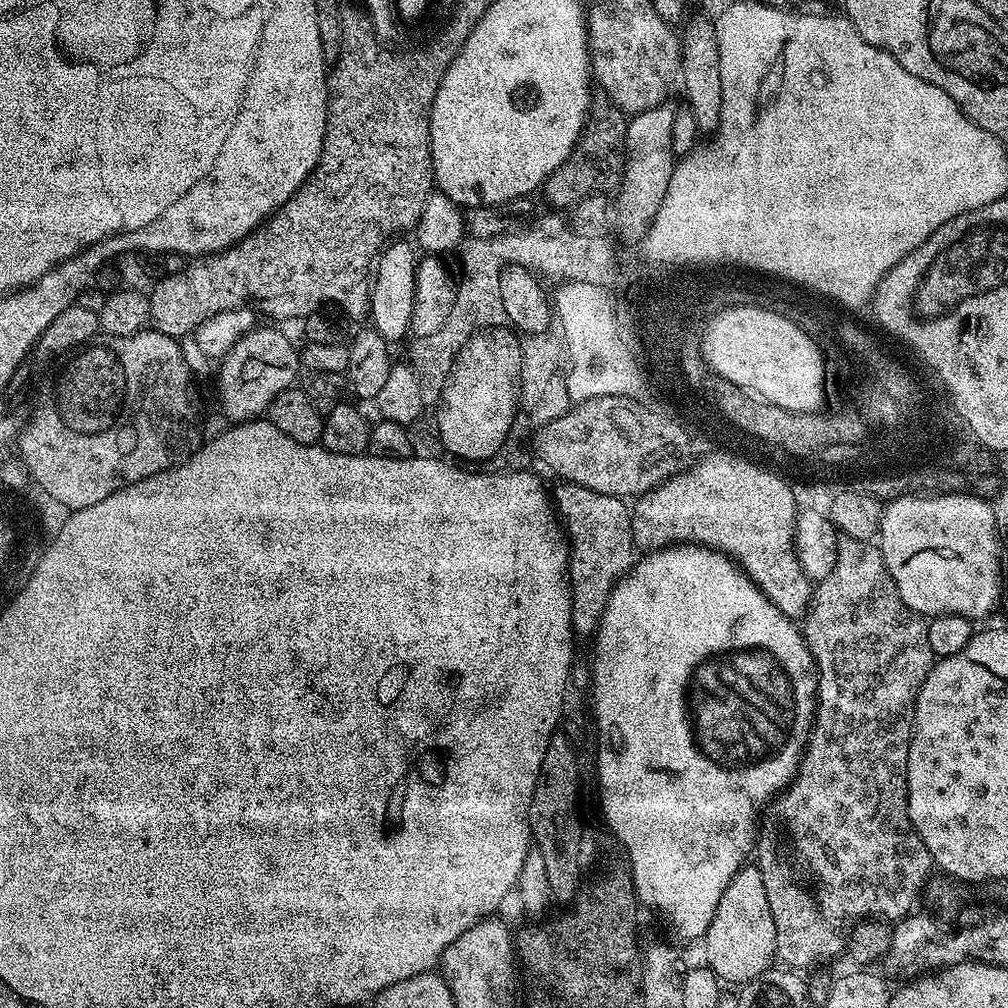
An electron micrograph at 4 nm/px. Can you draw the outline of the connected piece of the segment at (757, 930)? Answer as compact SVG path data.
M745 866L736 873L735 878L726 886L714 918L702 937L707 967L719 976L721 981L728 980L732 986L743 986L763 976L773 967L776 960L776 931L774 914L770 914L770 902L766 902L766 886L762 886L762 874L755 866Z

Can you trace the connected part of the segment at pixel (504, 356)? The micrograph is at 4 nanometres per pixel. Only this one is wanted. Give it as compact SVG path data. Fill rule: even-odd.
M488 332L484 338L469 337L466 342L456 355L458 362L445 397L438 440L444 443L443 451L448 456L461 452L476 457L500 444L508 432L512 404L516 404L511 393L511 379L518 371L518 354L516 341L508 337L508 332Z

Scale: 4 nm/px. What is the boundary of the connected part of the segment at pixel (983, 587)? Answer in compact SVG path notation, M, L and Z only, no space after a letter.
M976 500L894 501L883 509L878 547L906 606L925 618L958 614L979 622L995 610L1004 584L998 533L994 516Z

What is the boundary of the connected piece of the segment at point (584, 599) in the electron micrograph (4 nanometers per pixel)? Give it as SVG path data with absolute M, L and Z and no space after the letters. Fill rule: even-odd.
M565 489L564 492L562 492L560 494L560 499L561 499L561 504L564 504L563 513L565 516L562 519L562 524L563 524L563 527L566 529L566 535L568 538L568 547L569 547L569 550L568 550L568 580L572 584L572 630L573 630L573 633L575 633L575 635L577 637L580 637L580 636L591 637L593 635L593 633L595 633L596 629L599 628L599 626L600 626L600 619L602 618L602 614L606 610L606 606L608 605L608 599L610 598L610 594L613 592L613 590L616 589L616 584L624 577L624 575L627 574L627 572L629 572L629 570L632 569L632 565L634 563L634 555L632 556L632 552L634 553L634 545L632 543L632 514L631 514L629 505L627 503L625 503L625 501L623 499L620 499L616 496L611 496L610 494L596 493L594 490L592 490L590 492L584 492L584 489Z

